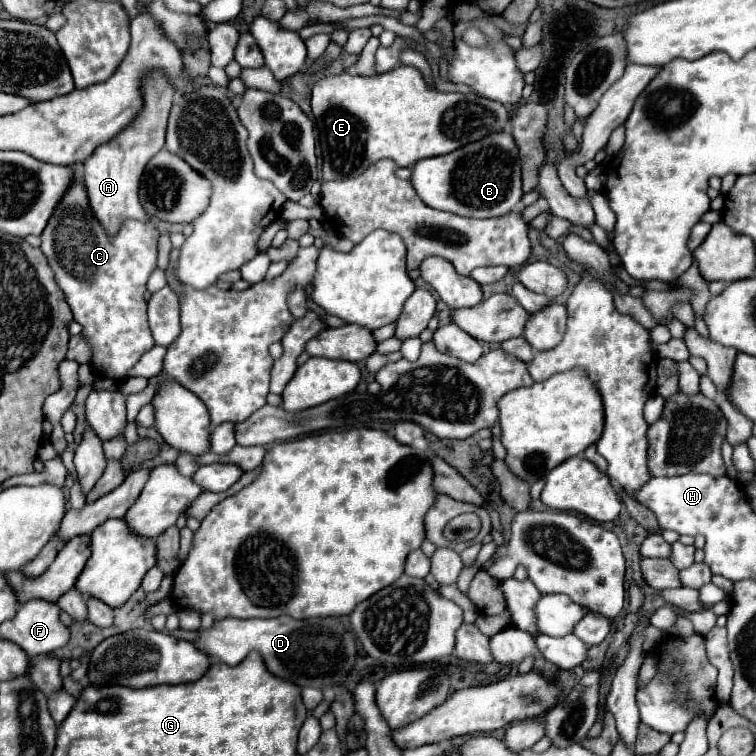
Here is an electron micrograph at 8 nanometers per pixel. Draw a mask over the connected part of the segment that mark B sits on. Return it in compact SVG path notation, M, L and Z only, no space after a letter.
M508 132L486 136L446 156L432 156L416 162L412 184L418 196L436 210L468 218L494 218L512 212L522 196L520 156Z

